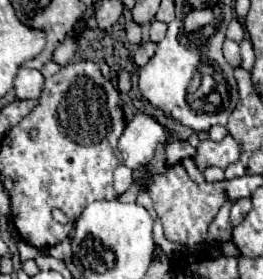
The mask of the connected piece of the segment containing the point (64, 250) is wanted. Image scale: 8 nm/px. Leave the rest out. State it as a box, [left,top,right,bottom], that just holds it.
[49,239,71,261]

